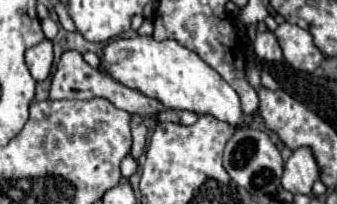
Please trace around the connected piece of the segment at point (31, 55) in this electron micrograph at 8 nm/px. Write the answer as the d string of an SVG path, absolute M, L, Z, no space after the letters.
M43 39L41 43L29 47L25 51L25 63L35 81L47 79L53 63L53 43L49 39Z

